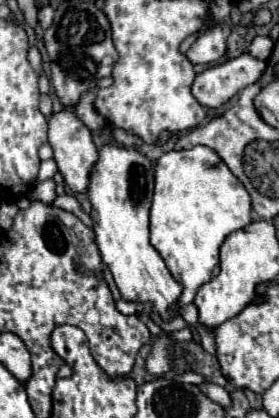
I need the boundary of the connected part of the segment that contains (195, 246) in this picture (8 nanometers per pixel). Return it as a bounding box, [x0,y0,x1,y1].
[151,145,251,309]

